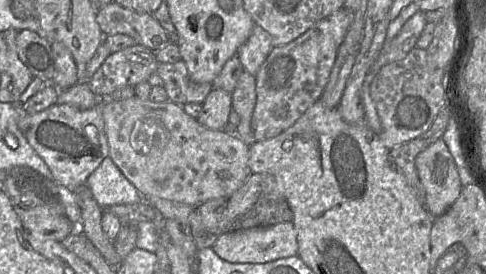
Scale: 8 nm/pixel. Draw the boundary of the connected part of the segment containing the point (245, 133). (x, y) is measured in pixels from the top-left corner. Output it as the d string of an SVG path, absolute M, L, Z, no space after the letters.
M244 70L232 93L232 109L240 117L236 135L249 146L257 142L251 128L256 98L255 77Z

